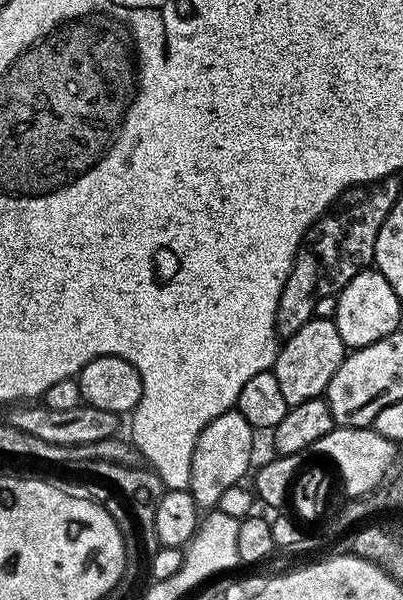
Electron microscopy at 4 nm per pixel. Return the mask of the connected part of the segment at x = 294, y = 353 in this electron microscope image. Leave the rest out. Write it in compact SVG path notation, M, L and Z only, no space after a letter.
M315 317L293 336L286 338L278 346L273 372L277 383L281 383L281 395L290 407L300 405L314 397L323 397L329 387L329 379L341 367L345 356L345 346L341 335L337 335L334 320Z

